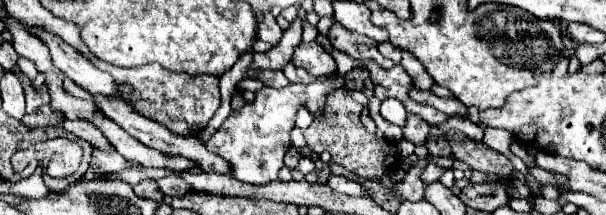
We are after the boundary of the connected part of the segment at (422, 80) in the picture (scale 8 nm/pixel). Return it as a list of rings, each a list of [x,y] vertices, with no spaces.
[[[402,51],[402,67],[412,77],[416,89],[432,89],[432,85],[434,85],[432,77],[428,77],[428,71],[424,69],[424,65],[412,53]]]

